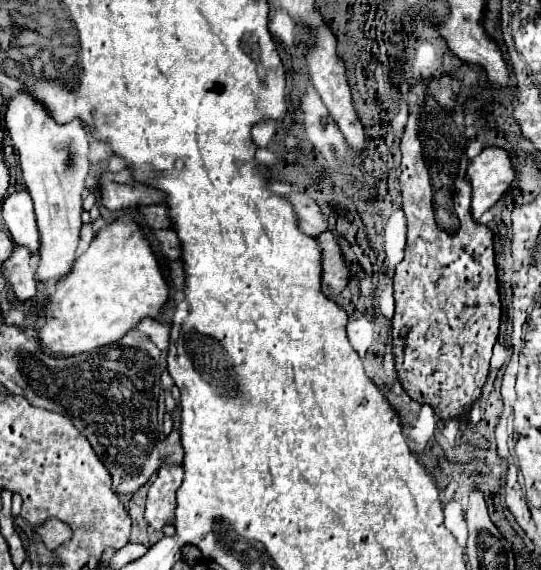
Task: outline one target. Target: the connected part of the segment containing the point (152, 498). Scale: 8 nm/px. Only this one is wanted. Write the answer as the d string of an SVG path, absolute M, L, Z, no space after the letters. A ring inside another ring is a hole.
M164 466L160 468L154 484L148 492L146 502L146 522L154 530L162 530L164 524L174 522L176 490L182 484L182 466Z

